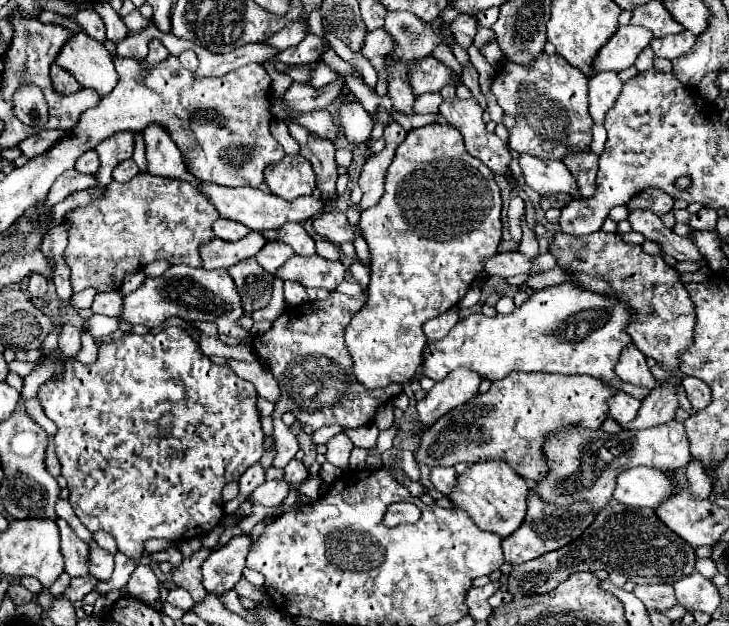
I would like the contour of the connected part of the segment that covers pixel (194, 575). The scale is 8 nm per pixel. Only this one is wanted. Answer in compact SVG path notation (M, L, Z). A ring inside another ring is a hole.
M199 548L189 558L185 558L179 568L173 570L173 584L189 590L195 602L201 602L201 598L205 598L205 588L201 580L201 564L205 562L209 554L211 550Z

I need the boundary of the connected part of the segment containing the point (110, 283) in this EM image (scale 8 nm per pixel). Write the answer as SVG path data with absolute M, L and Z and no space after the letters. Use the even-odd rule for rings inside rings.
M137 174L127 184L111 182L103 200L73 210L65 218L69 222L69 244L63 258L71 270L71 286L75 292L85 288L115 292L127 274L143 270L155 260L201 268L199 246L213 240L215 220L217 210L197 194L197 186L191 182L149 174Z

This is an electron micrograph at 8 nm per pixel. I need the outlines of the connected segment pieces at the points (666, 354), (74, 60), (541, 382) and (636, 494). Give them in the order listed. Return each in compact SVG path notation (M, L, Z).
M601 230L589 236L557 232L549 244L549 252L557 258L559 266L565 266L573 274L573 280L579 286L593 292L605 290L605 294L625 298L635 308L635 316L629 324L629 334L635 346L647 358L653 358L661 370L669 372L669 378L661 382L661 388L655 388L649 398L641 402L639 416L623 428L651 428L673 420L679 408L677 388L683 382L683 376L677 374L681 354L693 344L695 336L695 310L681 282L681 274L667 266L661 254L645 254L639 244L625 244L617 234L605 234Z
M79 32L61 48L55 62L69 70L83 88L87 86L97 90L99 96L107 96L117 86L117 72L111 58L103 42Z
M509 374L491 384L491 388L483 394L473 396L469 402L453 408L443 414L435 424L423 428L419 448L415 452L417 464L427 466L455 466L459 462L487 462L487 460L503 460L507 462L521 478L527 482L535 482L545 474L545 458L541 454L543 438L549 430L559 430L561 426L569 426L573 422L589 428L599 428L607 418L607 400L613 396L609 384L589 378L589 376L565 376L565 374Z
M645 466L623 470L617 476L613 500L623 506L649 506L655 508L673 494L671 478L665 472L649 470Z

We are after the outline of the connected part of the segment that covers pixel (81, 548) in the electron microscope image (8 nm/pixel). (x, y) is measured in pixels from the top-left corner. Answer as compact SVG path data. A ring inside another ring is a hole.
M57 518L57 526L61 532L61 552L65 556L65 572L69 576L89 574L89 568L87 568L89 548L87 548L87 544L81 542L81 538L77 538L77 534L73 532L73 528L69 526L67 520Z

